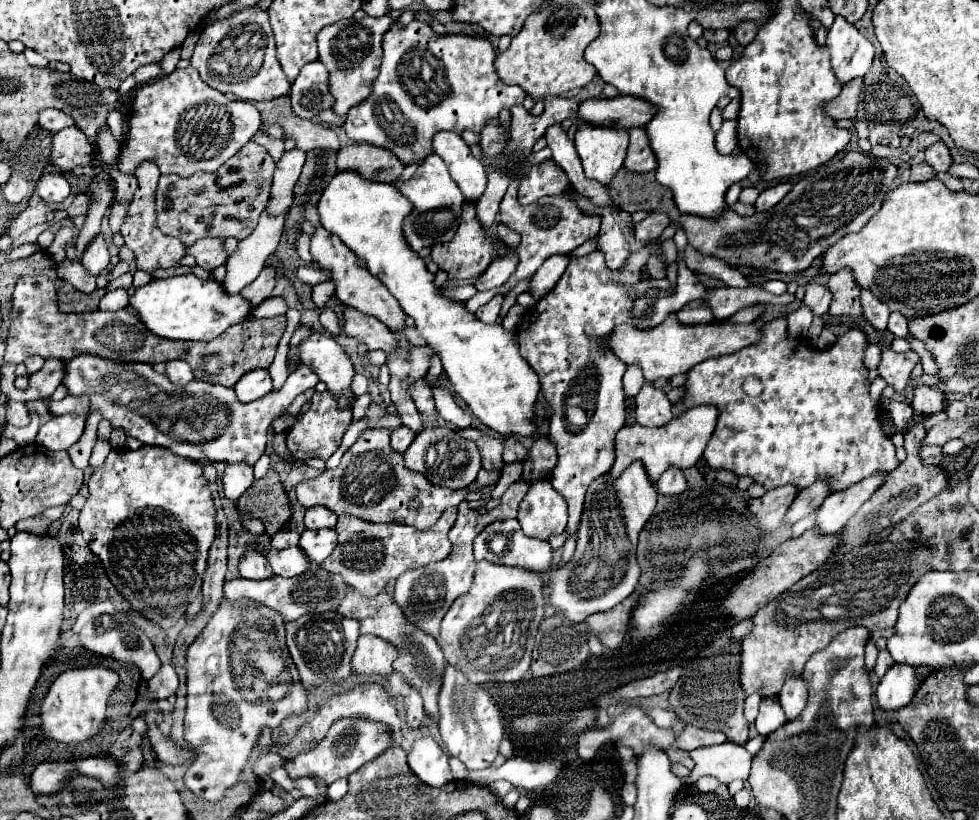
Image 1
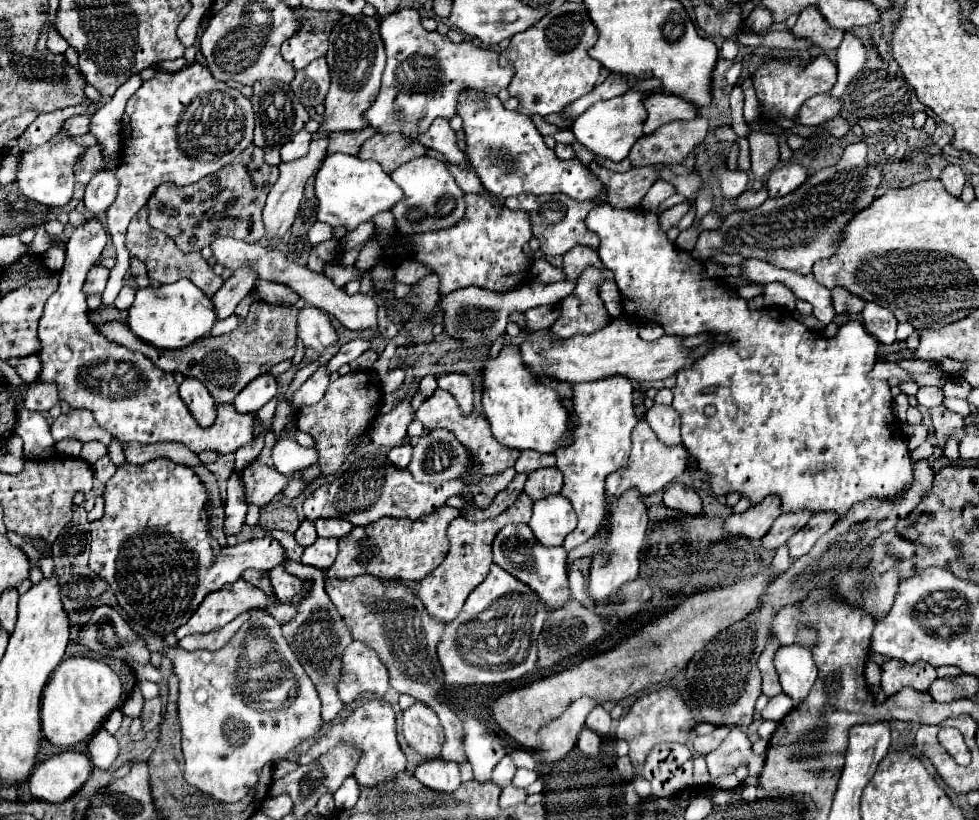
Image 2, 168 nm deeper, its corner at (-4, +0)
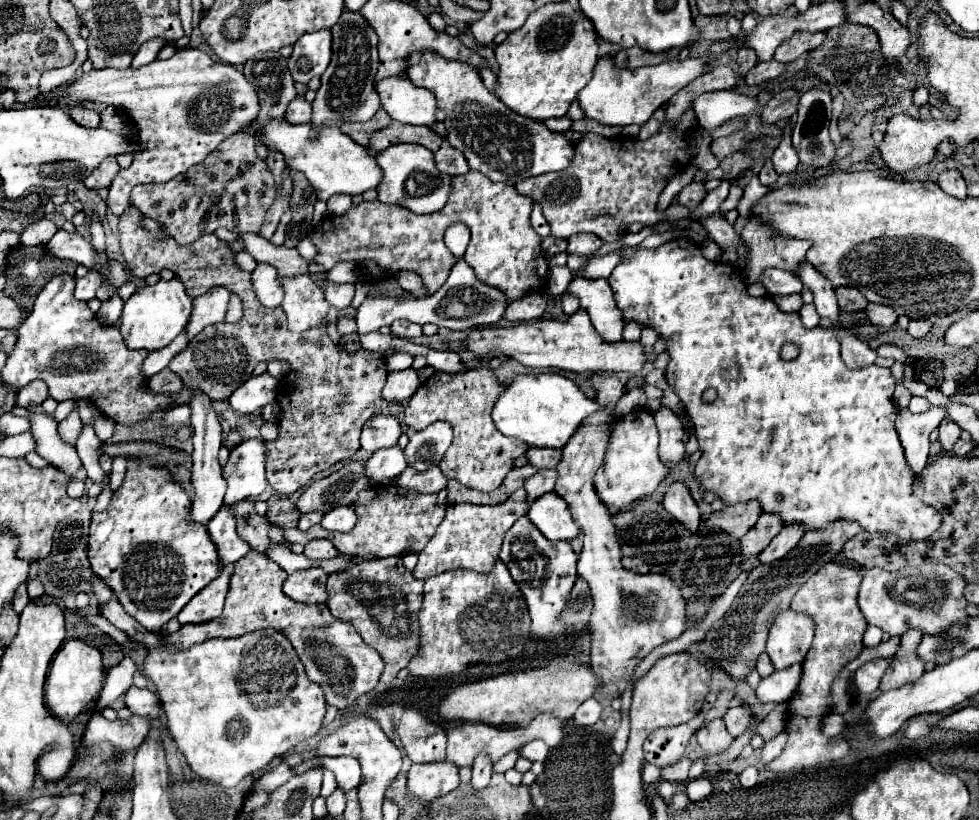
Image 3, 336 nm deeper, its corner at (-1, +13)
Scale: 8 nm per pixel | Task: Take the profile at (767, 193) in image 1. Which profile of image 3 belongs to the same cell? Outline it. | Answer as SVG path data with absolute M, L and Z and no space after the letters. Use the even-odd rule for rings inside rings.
M789 123L789 131L784 132L785 136L783 136L781 144L777 146L777 150L775 150L773 156L771 156L777 174L793 174L793 172L797 172L797 168L799 168L797 152L795 152L795 148L791 146L791 130L792 126Z

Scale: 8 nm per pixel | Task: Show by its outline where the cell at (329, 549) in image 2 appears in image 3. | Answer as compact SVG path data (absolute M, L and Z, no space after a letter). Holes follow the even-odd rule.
M311 540L305 546L305 556L311 560L323 560L323 558L335 558L339 552L333 548L329 540Z

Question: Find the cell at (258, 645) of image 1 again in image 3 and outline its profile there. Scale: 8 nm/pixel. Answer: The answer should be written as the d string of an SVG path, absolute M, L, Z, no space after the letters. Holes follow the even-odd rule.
M115 596L101 604L99 610L101 616L107 618L115 628L151 648L143 662L143 672L155 684L159 700L163 700L169 736L183 752L191 770L201 778L227 788L237 786L245 776L267 768L273 758L283 758L293 746L319 732L327 706L323 690L319 684L307 678L293 646L279 632L261 630L233 640L207 640L205 644L197 644L181 652L169 652L165 648L159 650L161 634L145 632L145 628L141 628L141 624L137 624L137 620L123 610Z

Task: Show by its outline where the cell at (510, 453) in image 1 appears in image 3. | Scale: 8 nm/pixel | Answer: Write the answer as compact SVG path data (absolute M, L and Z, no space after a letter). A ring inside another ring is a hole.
M529 448L527 458L529 458L529 464L533 464L539 470L555 468L559 464L559 460L561 460L561 450L553 450L553 448Z

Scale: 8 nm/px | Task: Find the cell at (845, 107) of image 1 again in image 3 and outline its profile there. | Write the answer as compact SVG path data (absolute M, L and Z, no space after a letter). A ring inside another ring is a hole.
M785 90L777 94L761 112L761 124L775 124L783 118L791 118L797 112L801 94L797 90Z

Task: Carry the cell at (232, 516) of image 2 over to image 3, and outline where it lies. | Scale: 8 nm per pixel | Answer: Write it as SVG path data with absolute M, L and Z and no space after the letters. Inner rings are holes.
M223 506L221 512L207 524L207 532L217 548L219 566L227 566L243 558L251 548L237 536L235 532L235 520L229 516L231 506Z

